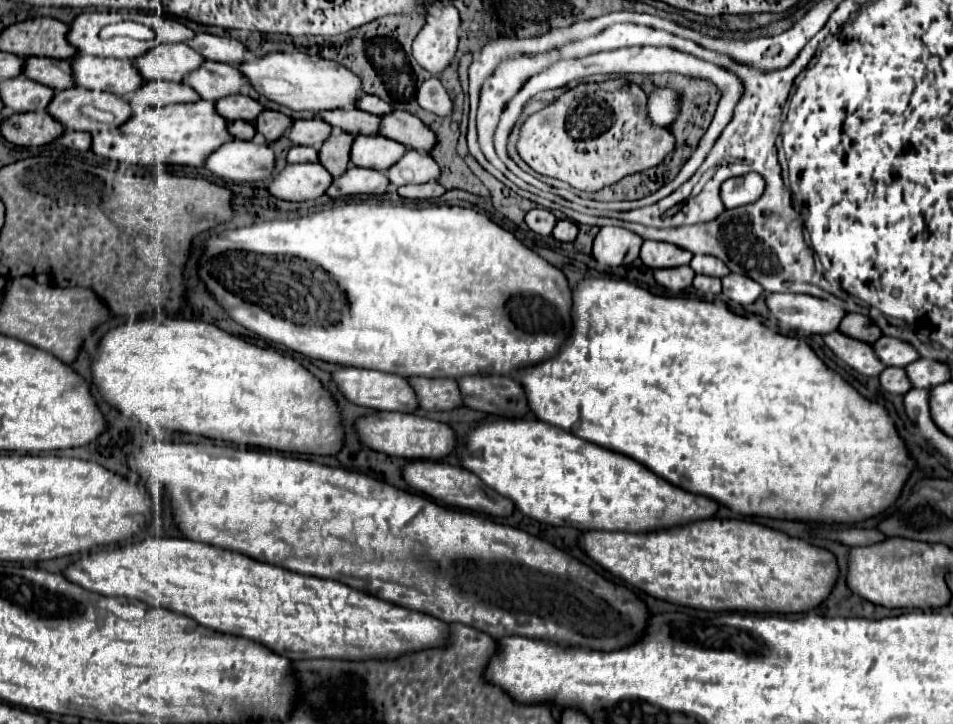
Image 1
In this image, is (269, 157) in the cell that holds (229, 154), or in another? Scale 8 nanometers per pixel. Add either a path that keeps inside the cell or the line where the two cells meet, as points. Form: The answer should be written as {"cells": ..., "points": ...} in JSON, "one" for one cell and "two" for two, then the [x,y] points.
{"cells":"one","points":[[245,153]]}

